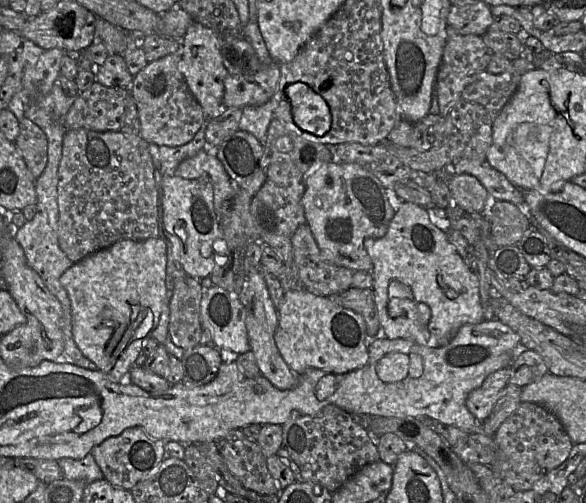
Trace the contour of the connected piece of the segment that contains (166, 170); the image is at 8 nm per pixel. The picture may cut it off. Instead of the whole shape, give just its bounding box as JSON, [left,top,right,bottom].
[149,119,210,236]

